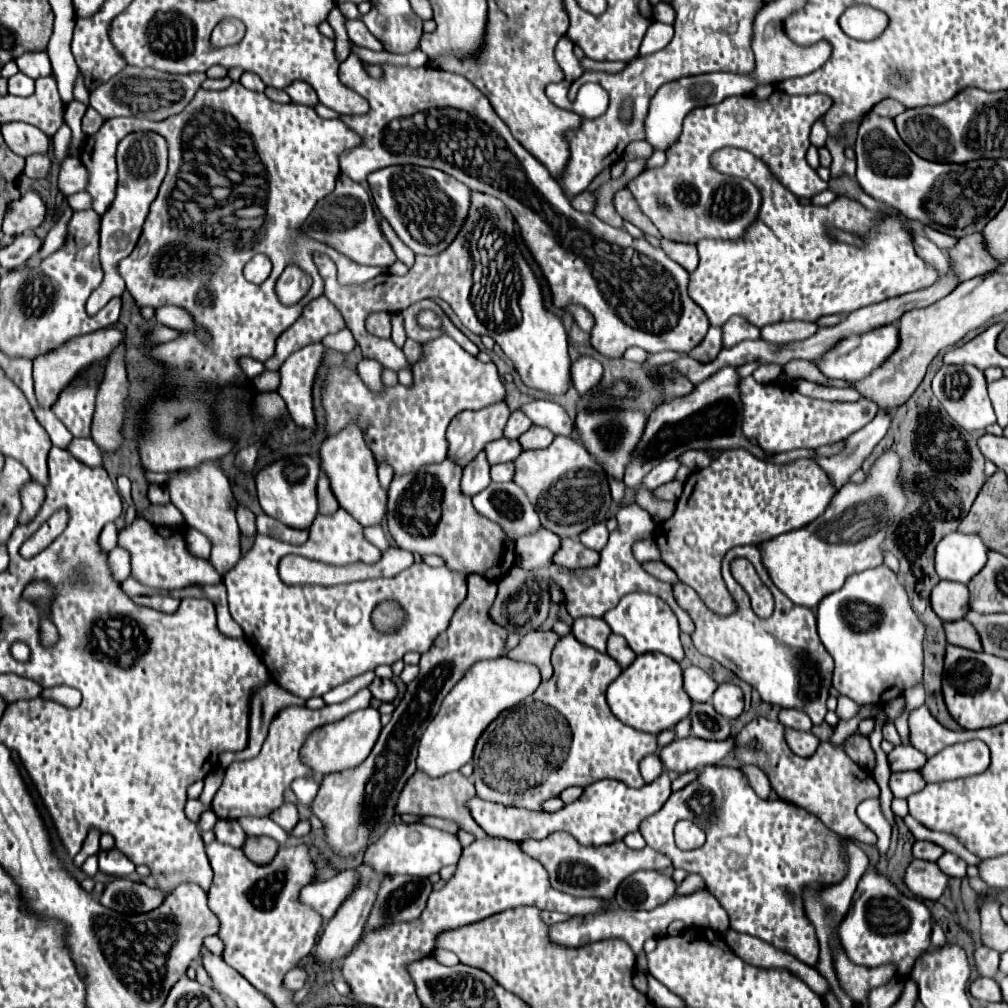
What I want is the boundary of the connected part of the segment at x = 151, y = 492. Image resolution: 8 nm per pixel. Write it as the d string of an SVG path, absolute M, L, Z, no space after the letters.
M150 485L150 489L148 489L148 501L152 505L166 505L166 503L170 503L168 489L164 485Z

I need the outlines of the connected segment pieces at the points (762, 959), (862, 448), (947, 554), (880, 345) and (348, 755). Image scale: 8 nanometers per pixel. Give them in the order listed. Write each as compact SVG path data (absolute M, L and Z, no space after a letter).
M731 929L731 949L750 965L764 967L764 969L787 969L794 975L798 975L800 979L804 979L804 983L818 995L826 995L830 991L826 979L818 975L813 967L800 963L794 956L752 935L740 934Z
M880 411L866 427L862 427L860 431L852 433L846 439L846 447L840 453L836 453L832 457L814 459L824 469L824 473L832 479L836 489L840 489L844 483L848 483L852 473L862 467L864 459L872 453L874 445L886 435L890 421L892 421L892 417L888 413Z
M948 533L938 545L934 567L940 579L968 583L986 563L988 547L978 535Z
M896 323L876 327L864 335L850 335L848 339L842 339L832 347L832 351L824 353L824 357L816 359L816 367L830 379L846 379L846 381L858 381L870 375L878 365L882 365L898 347L898 327Z
M368 707L364 711L354 711L352 715L346 715L344 719L336 723L328 723L324 727L318 727L308 739L304 741L304 747L300 749L300 759L306 767L320 775L352 769L360 765L372 751L378 735L380 735L382 723L380 723L380 713L374 707Z

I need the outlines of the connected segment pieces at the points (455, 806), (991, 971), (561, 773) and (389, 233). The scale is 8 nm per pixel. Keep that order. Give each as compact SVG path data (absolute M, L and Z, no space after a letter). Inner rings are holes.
M418 769L412 775L412 779L408 779L408 783L404 785L404 791L400 793L400 803L396 803L396 817L404 815L404 813L416 813L416 815L436 815L436 817L452 819L452 821L460 823L460 829L474 833L476 839L482 839L482 837L486 837L486 833L482 831L482 827L476 821L472 821L472 815L466 809L466 801L472 795L476 795L474 783L468 777L464 777L460 771L442 775L440 779L432 779Z
M976 947L974 951L974 961L976 961L976 969L980 977L990 977L996 979L998 975L998 961L1000 955L988 947Z
M572 633L558 639L552 657L552 679L542 683L536 693L524 699L520 705L504 711L498 719L504 717L504 727L570 725L572 743L568 743L568 759L516 759L516 751L512 751L512 747L500 747L500 743L492 743L492 739L488 739L488 743L484 743L480 749L480 759L474 759L474 775L480 775L478 795L486 801L540 811L542 801L558 797L560 791L570 785L586 787L600 779L618 779L636 789L644 785L638 765L646 755L656 753L658 745L656 735L642 733L620 723L606 703L606 687L620 675L620 665L606 653L598 653L596 649L582 645ZM488 783L496 783L496 789L492 789Z
M385 219L381 221L380 227L386 239L391 244L397 256L397 259L402 261L403 263L406 263L406 267L410 269L410 267L413 266L415 261L414 252L410 248L408 248L406 245L404 245L402 241L400 241L396 233L394 233L390 224Z

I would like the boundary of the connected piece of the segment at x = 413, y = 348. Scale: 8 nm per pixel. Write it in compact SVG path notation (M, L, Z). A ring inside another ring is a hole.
M406 339L406 343L404 343L404 347L402 347L402 351L404 351L404 355L406 355L406 359L410 361L410 363L416 363L418 359L420 359L420 351L422 347L420 347L420 343L416 343L416 341L412 341L412 339Z

